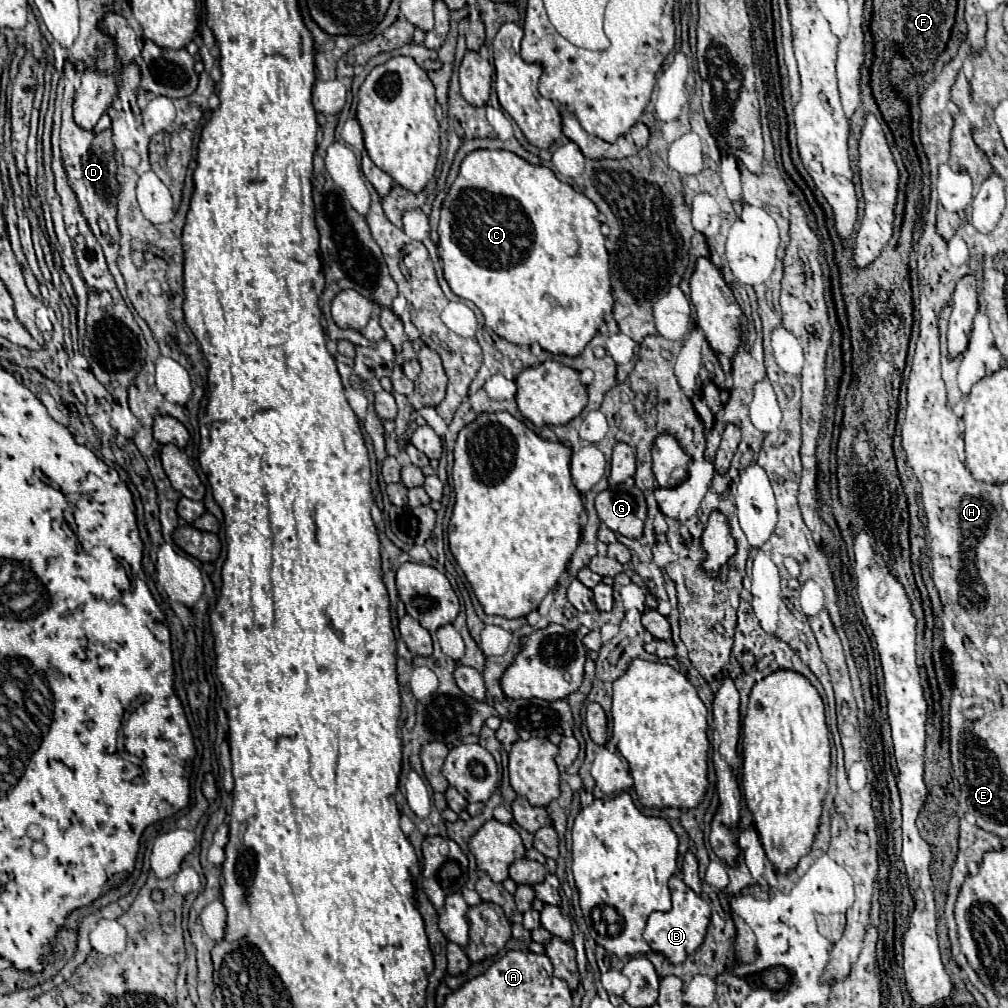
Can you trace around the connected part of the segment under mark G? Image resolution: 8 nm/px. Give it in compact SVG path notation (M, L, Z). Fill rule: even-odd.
M632 479L596 495L596 511L614 533L638 539L646 521L646 499Z

